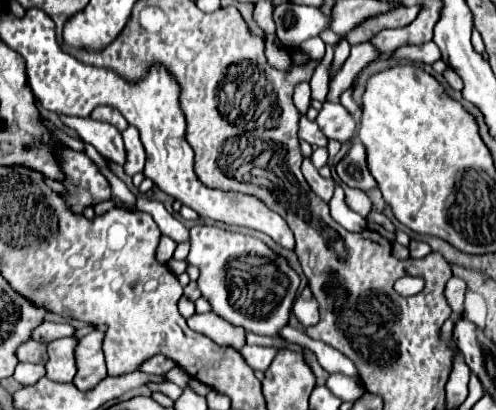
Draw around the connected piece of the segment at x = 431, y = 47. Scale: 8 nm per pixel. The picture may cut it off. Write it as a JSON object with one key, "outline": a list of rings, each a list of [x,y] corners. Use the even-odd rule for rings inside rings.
{"outline":[[[425,42],[419,46],[401,46],[395,50],[393,58],[407,58],[411,62],[423,62],[423,64],[433,64],[441,60],[441,50],[437,48],[435,42]]]}

